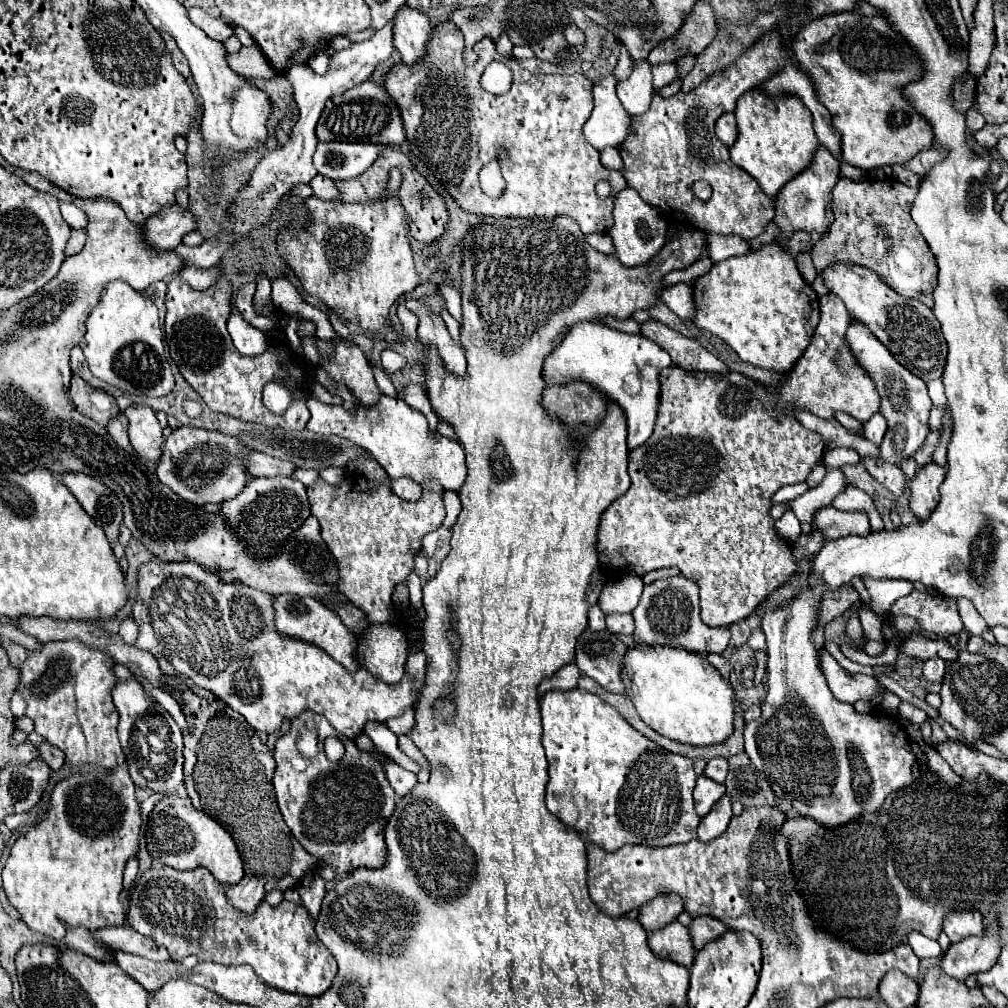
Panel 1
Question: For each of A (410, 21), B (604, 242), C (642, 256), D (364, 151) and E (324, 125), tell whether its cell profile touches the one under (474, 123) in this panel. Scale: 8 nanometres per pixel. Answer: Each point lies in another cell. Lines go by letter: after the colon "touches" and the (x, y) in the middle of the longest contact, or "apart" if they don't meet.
A: touches (426, 51)
B: touches (596, 233)
C: touches (613, 208)
D: apart
E: touches (399, 109)

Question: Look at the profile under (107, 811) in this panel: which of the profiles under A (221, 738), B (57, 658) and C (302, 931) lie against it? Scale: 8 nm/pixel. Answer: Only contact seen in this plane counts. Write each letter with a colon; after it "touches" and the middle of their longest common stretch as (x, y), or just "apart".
A: apart
B: touches (106, 769)
C: touches (124, 914)

